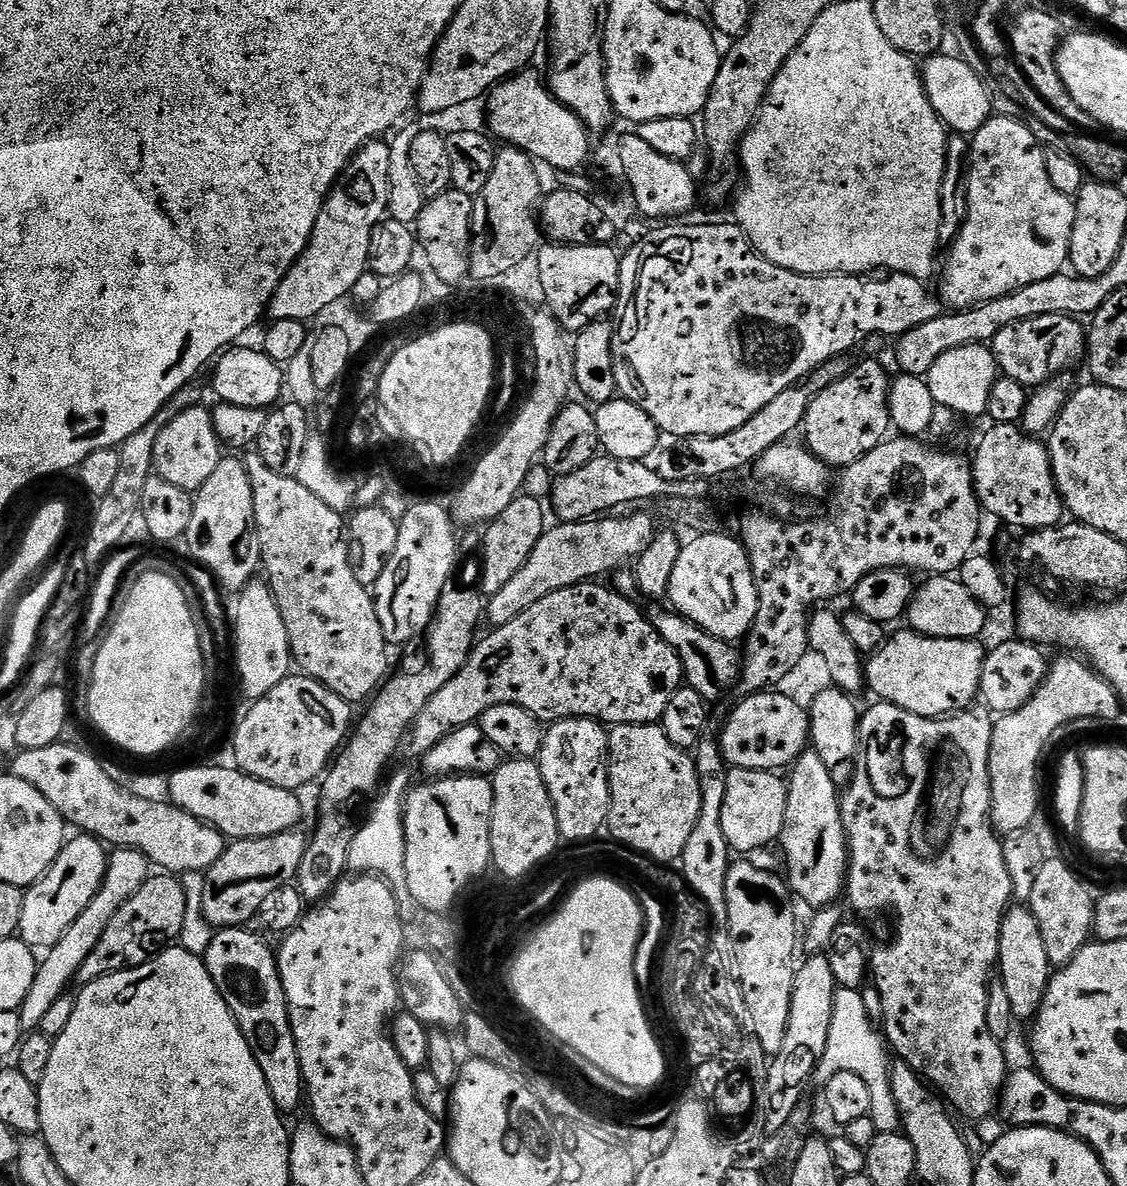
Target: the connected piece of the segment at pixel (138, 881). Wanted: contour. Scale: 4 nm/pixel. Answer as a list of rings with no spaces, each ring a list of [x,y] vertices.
[[[117,847],[108,859],[108,872],[104,875],[102,886],[98,894],[94,894],[94,902],[74,918],[74,923],[70,925],[70,930],[58,938],[58,942],[53,948],[47,949],[43,953],[42,959],[37,963],[34,982],[30,982],[30,994],[22,1002],[18,1009],[22,1018],[22,1030],[24,1033],[37,1031],[42,1022],[43,1016],[69,991],[68,987],[73,987],[78,970],[82,970],[82,962],[98,946],[98,938],[106,934],[106,926],[110,926],[110,921],[114,919],[114,914],[122,910],[122,906],[132,895],[141,888],[150,875],[150,861],[144,853],[137,848]]]

